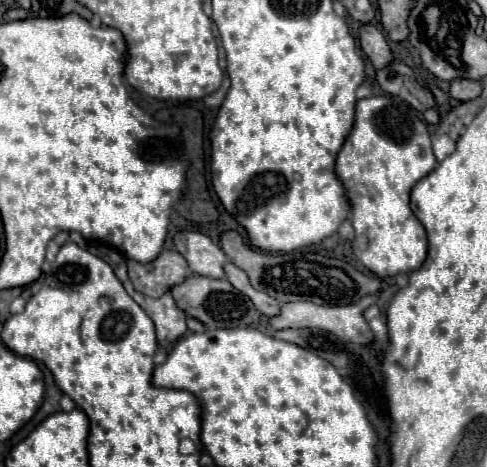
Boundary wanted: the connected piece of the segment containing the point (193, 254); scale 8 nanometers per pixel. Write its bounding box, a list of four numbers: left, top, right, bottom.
[173,230,225,278]

